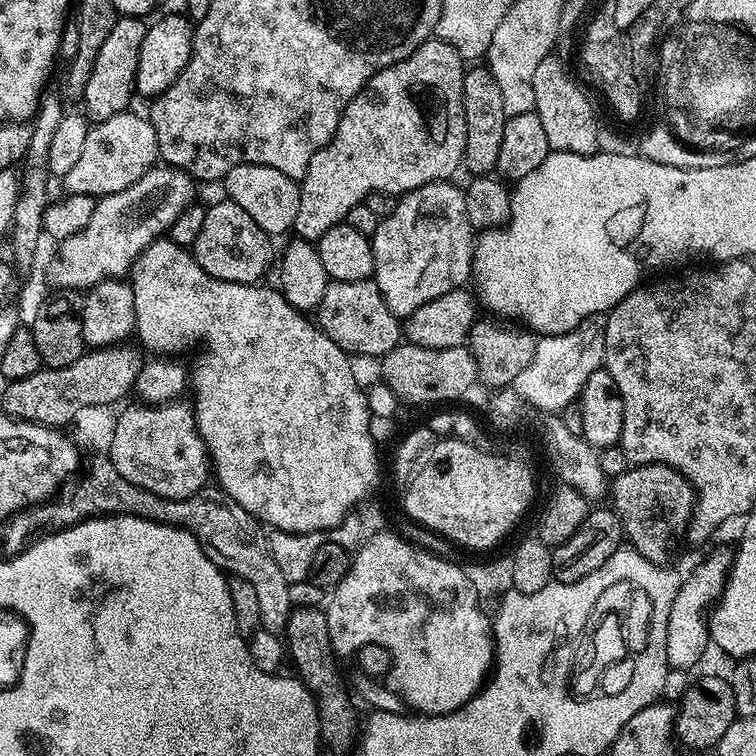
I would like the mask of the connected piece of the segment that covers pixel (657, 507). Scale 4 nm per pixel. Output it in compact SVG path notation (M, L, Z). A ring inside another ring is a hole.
M638 464L615 476L610 484L611 507L620 517L627 543L651 564L671 565L672 555L685 543L696 494L692 483L665 464Z

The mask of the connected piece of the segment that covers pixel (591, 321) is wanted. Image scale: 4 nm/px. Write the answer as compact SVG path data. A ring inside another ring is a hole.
M607 315L591 316L586 318L574 330L570 330L566 334L558 334L557 336L540 336L536 342L534 356L523 370L514 378L510 385L511 391L517 392L520 399L525 405L541 408L542 411L548 412L544 414L560 414L564 409L571 408L577 403L582 386L586 382L586 378L590 378L590 374L594 374L594 370L598 370L604 363L604 347L606 346L606 322Z

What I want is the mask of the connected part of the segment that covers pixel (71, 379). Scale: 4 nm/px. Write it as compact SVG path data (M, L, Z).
M131 343L112 344L108 348L94 348L85 351L78 362L74 362L65 368L45 368L30 374L30 378L18 378L7 381L4 388L4 408L3 411L15 420L26 420L30 423L44 424L46 427L63 429L71 425L72 420L78 414L78 410L83 410L86 406L95 404L115 405L115 400L123 398L127 392L131 393L136 385L138 374L145 364L145 357L140 357L139 347L131 348Z

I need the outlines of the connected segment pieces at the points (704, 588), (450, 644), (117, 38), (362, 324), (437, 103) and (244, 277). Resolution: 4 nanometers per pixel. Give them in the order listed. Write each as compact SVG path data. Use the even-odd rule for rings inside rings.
M718 546L681 581L674 602L671 603L670 619L667 622L666 654L671 669L686 670L696 665L706 648L709 648L708 613L719 599L734 560L735 551L731 547Z
M385 530L377 533L364 544L355 549L355 554L351 557L348 572L331 589L332 601L326 604L328 613L328 629L332 639L332 651L337 657L348 656L359 653L363 644L377 644L382 646L392 656L392 667L390 669L390 686L404 699L405 705L409 709L425 716L447 716L450 712L456 712L464 707L466 702L470 702L472 697L484 687L489 679L494 667L494 628L490 623L490 616L483 612L480 596L474 590L470 582L467 571L459 568L452 560L443 560L440 556L435 556L435 551L421 548L412 543L403 535L395 536L392 530Z
M120 16L114 22L114 30L106 34L98 58L94 58L94 70L90 70L90 82L82 101L83 111L89 121L99 122L114 118L114 114L129 111L132 96L137 95L136 75L138 74L138 53L142 51L142 38L146 38L148 24L138 16Z
M375 279L336 281L326 286L322 302L314 313L315 323L343 352L382 358L402 342L402 320L386 306Z
M433 38L418 46L418 50L402 62L374 74L374 78L370 78L367 86L346 106L332 141L310 158L304 179L299 181L298 214L291 231L299 239L317 242L330 227L344 223L350 209L362 204L370 194L403 194L439 180L451 181L452 175L461 171L466 150L465 71L466 64L458 50L445 40Z
M221 198L216 205L208 208L206 219L202 222L202 230L198 234L198 238L193 242L190 249L193 256L196 257L198 266L202 266L202 270L206 270L206 274L210 274L219 280L226 282L238 282L239 284L255 284L263 281L265 278L264 271L268 267L273 267L274 256L272 260L272 244L267 232L264 232L256 225L254 218L250 218L250 214L246 214L246 210L242 210L242 206L238 206L232 200Z

